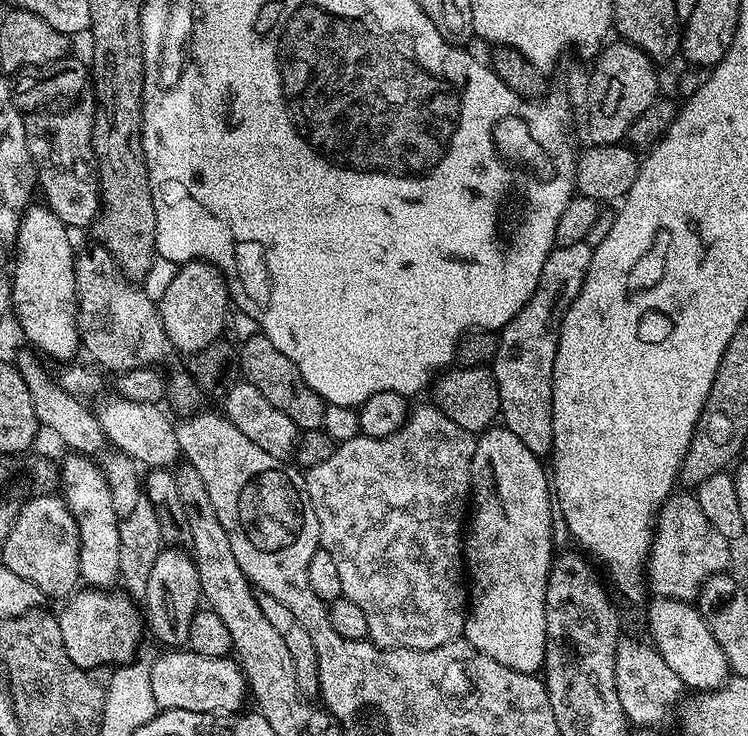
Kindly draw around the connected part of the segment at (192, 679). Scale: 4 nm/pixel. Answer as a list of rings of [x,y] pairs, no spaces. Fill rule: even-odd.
[[[189,648],[165,652],[168,653],[162,655],[154,664],[151,663],[149,667],[153,696],[161,709],[184,709],[195,713],[217,714],[232,714],[241,709],[239,707],[244,702],[245,689],[236,688],[238,666],[233,659],[210,658]]]

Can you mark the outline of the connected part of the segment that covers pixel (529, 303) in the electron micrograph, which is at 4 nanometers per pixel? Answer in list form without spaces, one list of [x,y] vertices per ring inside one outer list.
[[[541,270],[532,297],[525,302],[522,310],[518,310],[518,314],[513,320],[509,320],[503,328],[499,329],[500,345],[496,351],[495,360],[490,364],[492,376],[496,380],[500,395],[500,416],[503,427],[518,434],[518,439],[526,445],[526,450],[530,450],[541,458],[547,457],[551,453],[552,439],[558,434],[557,429],[552,427],[552,375],[556,357],[554,321],[561,309],[576,297],[585,274],[586,270]]]

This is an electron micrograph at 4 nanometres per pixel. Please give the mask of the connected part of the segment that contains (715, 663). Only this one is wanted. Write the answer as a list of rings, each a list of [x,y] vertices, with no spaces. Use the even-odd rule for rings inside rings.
[[[660,596],[648,608],[648,630],[652,634],[650,638],[657,652],[660,652],[666,665],[678,674],[678,678],[684,683],[685,689],[707,690],[716,689],[729,677],[726,654],[722,654],[722,646],[714,642],[714,634],[710,626],[700,617],[699,607],[687,600],[674,600],[670,596]]]

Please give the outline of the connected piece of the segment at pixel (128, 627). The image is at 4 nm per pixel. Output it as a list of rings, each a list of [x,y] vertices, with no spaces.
[[[83,590],[77,591],[67,601],[64,613],[59,613],[58,619],[64,629],[64,645],[70,654],[70,662],[83,667],[88,663],[91,667],[98,664],[112,664],[124,662],[136,652],[136,643],[142,632],[142,612],[136,608],[127,595],[112,592],[116,590]]]

